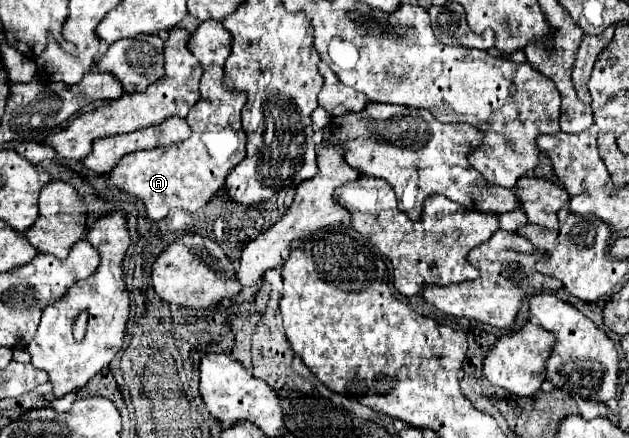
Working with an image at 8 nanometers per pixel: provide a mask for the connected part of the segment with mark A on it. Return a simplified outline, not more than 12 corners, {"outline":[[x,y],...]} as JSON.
{"outline":[[206,20],[192,136],[128,154],[108,184],[150,220],[200,210],[246,156],[246,92],[224,86],[230,34]]}

